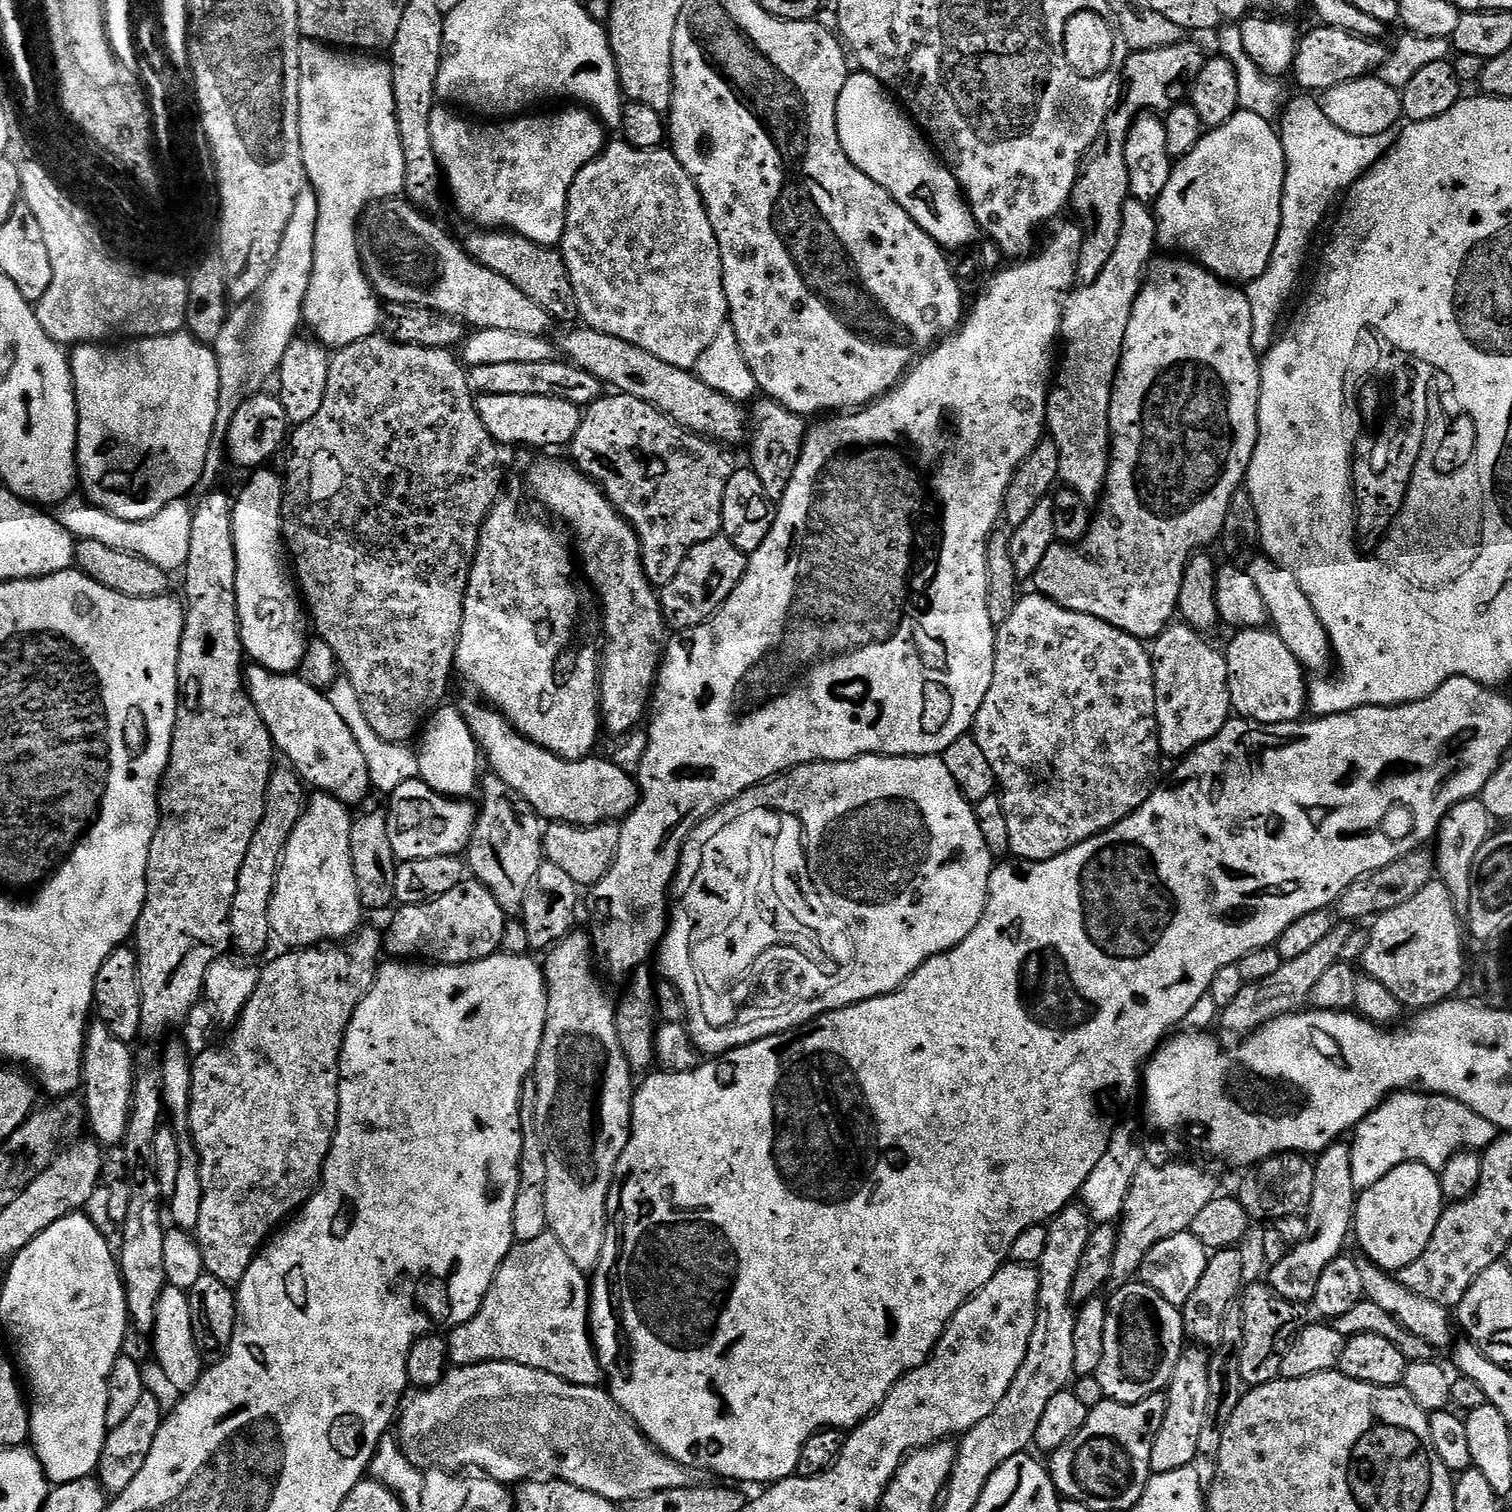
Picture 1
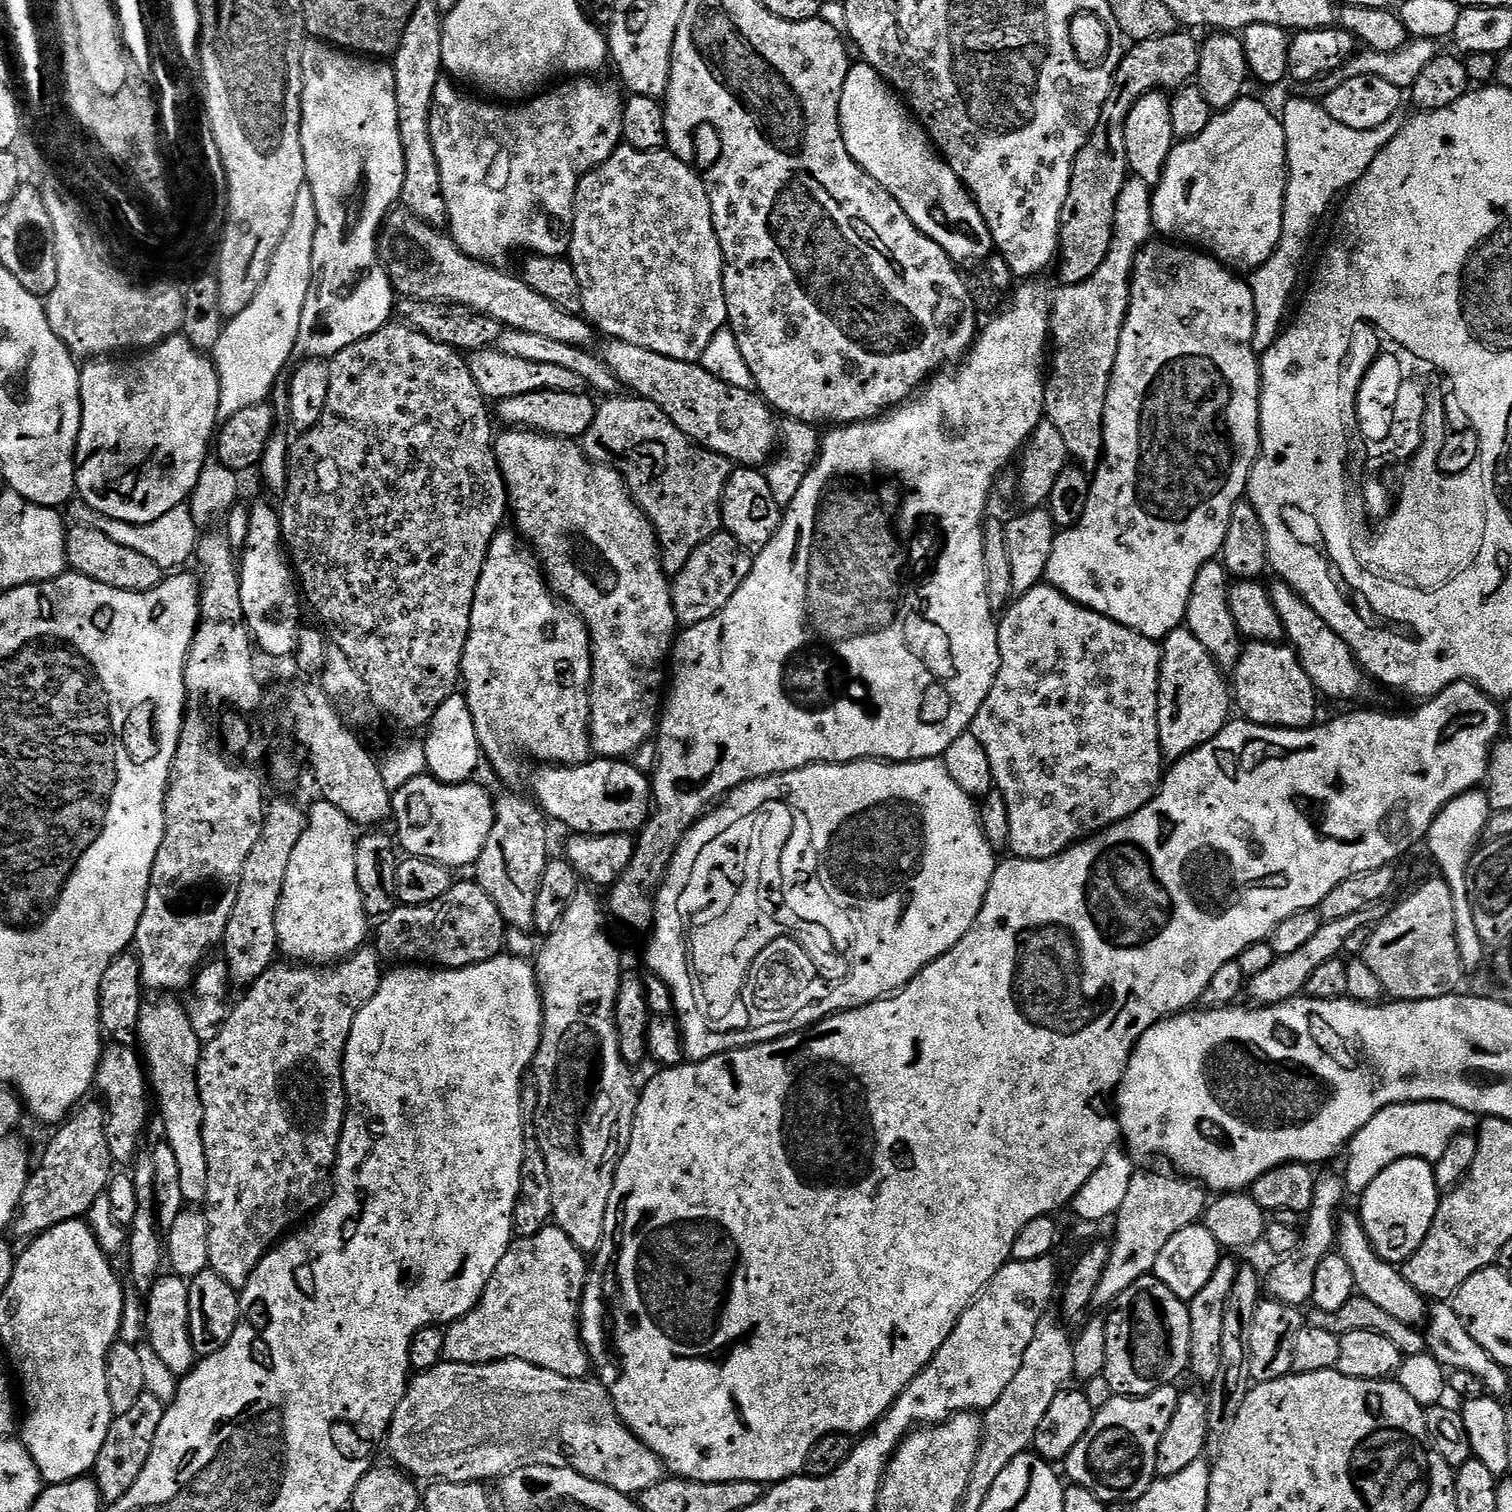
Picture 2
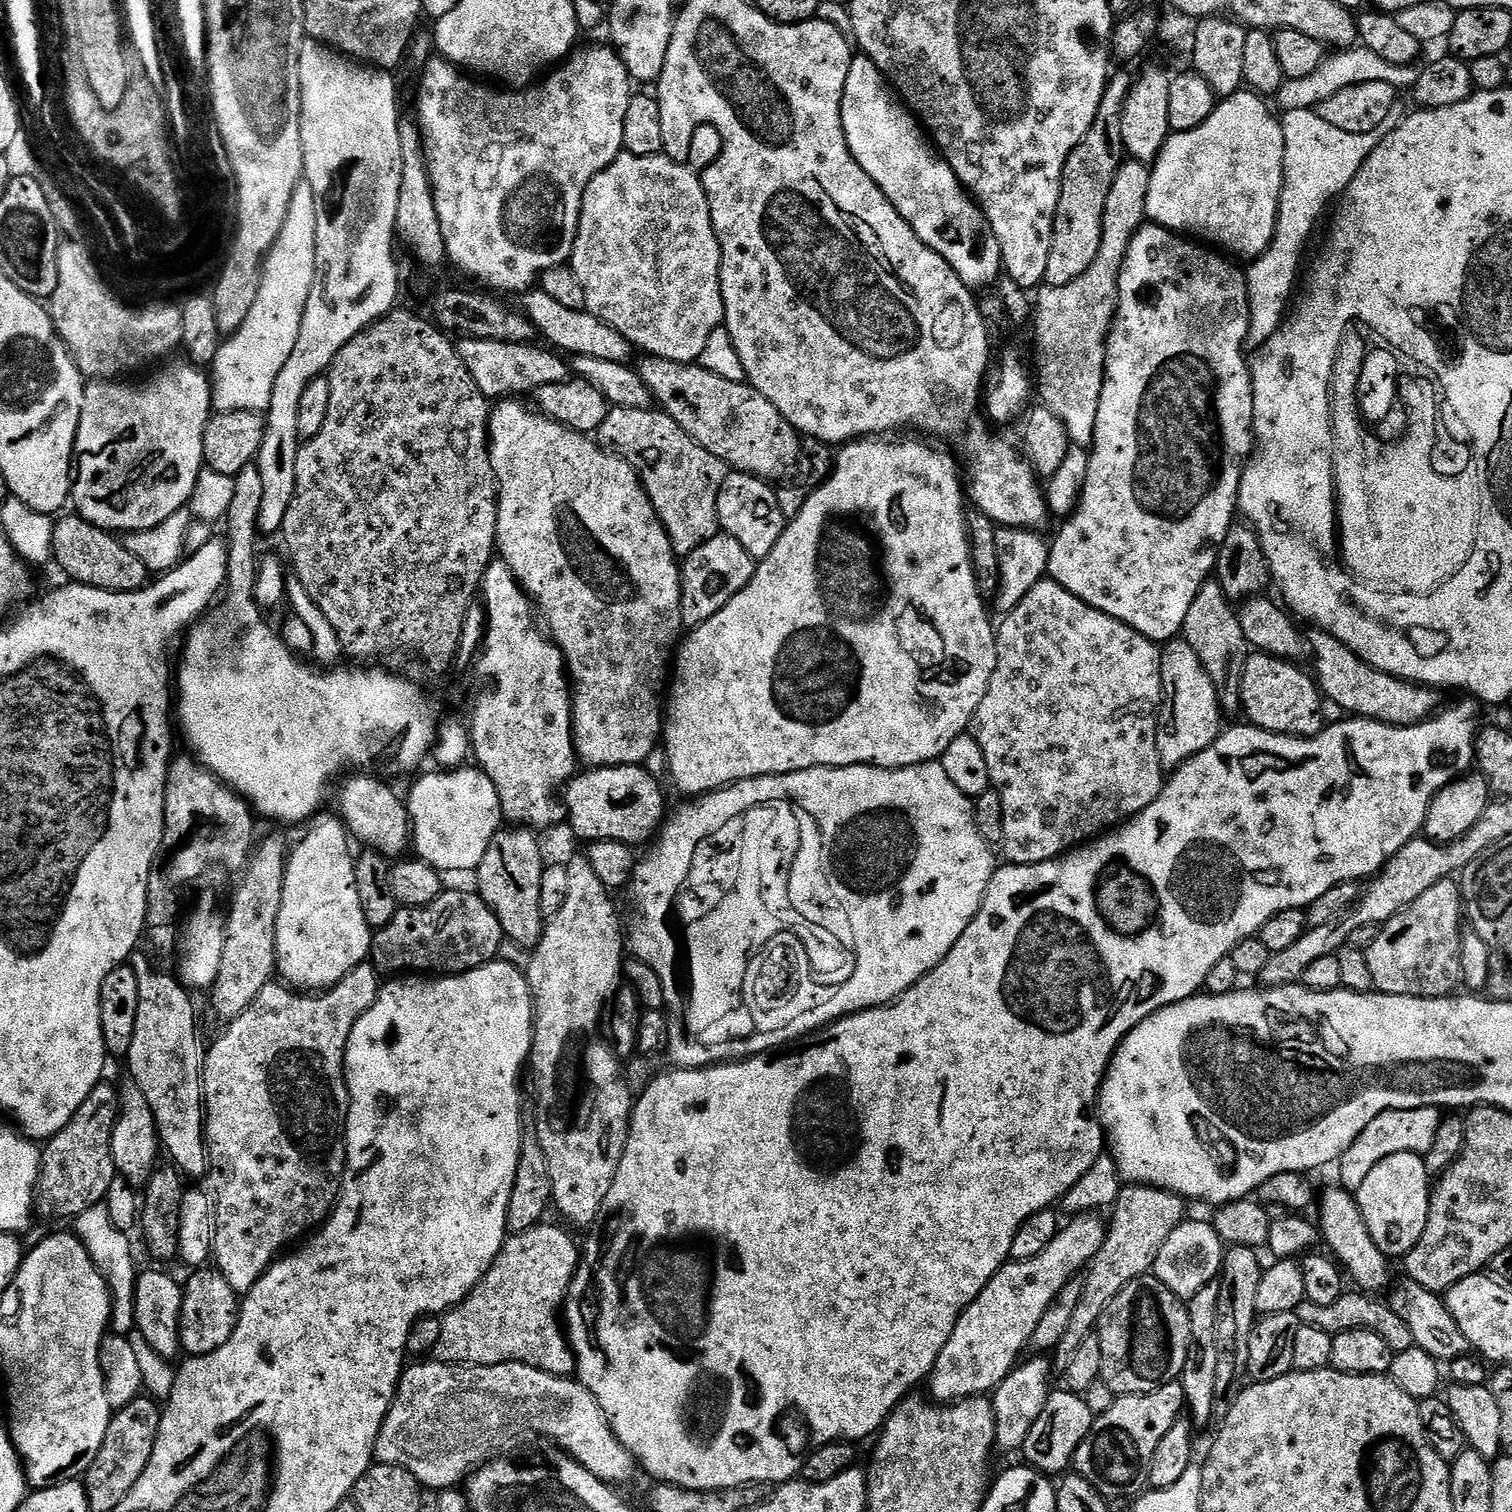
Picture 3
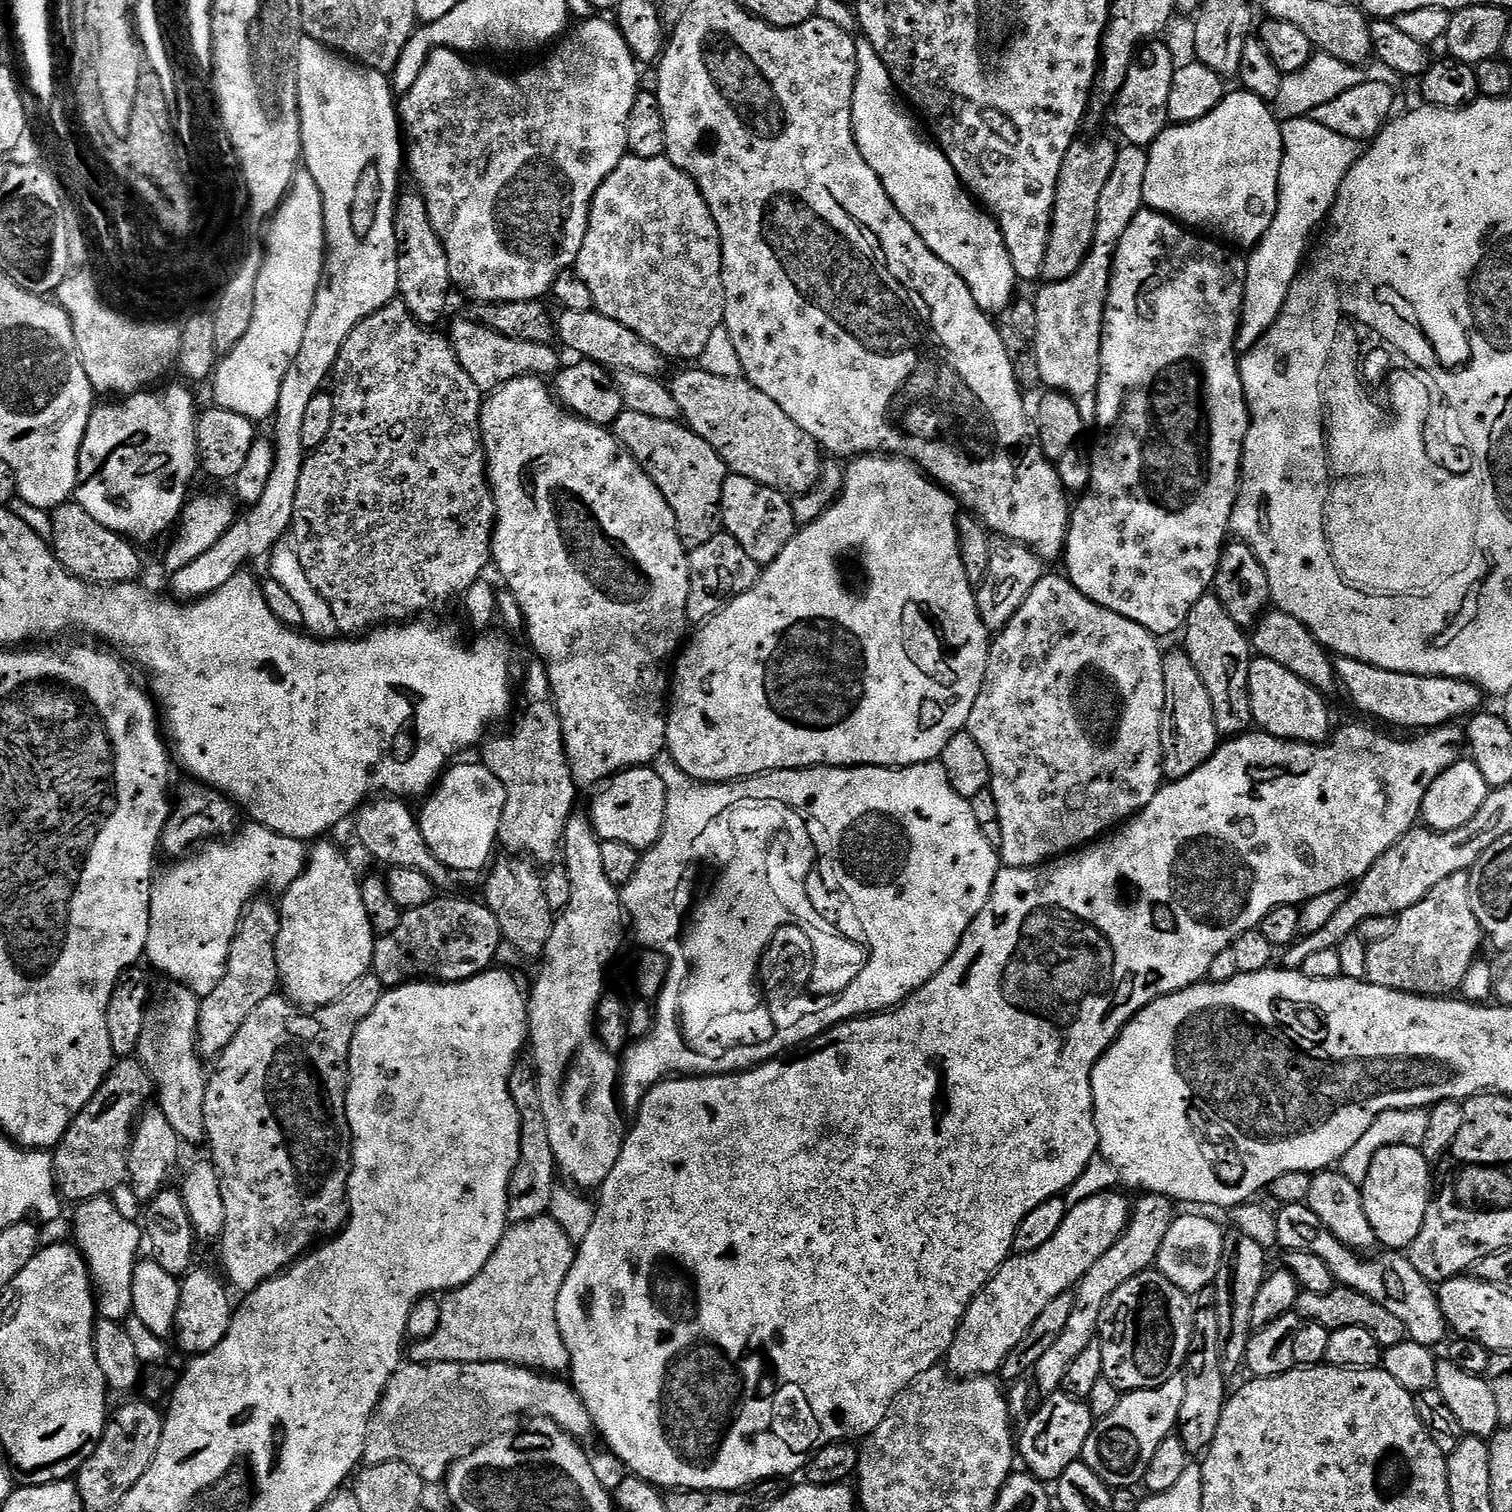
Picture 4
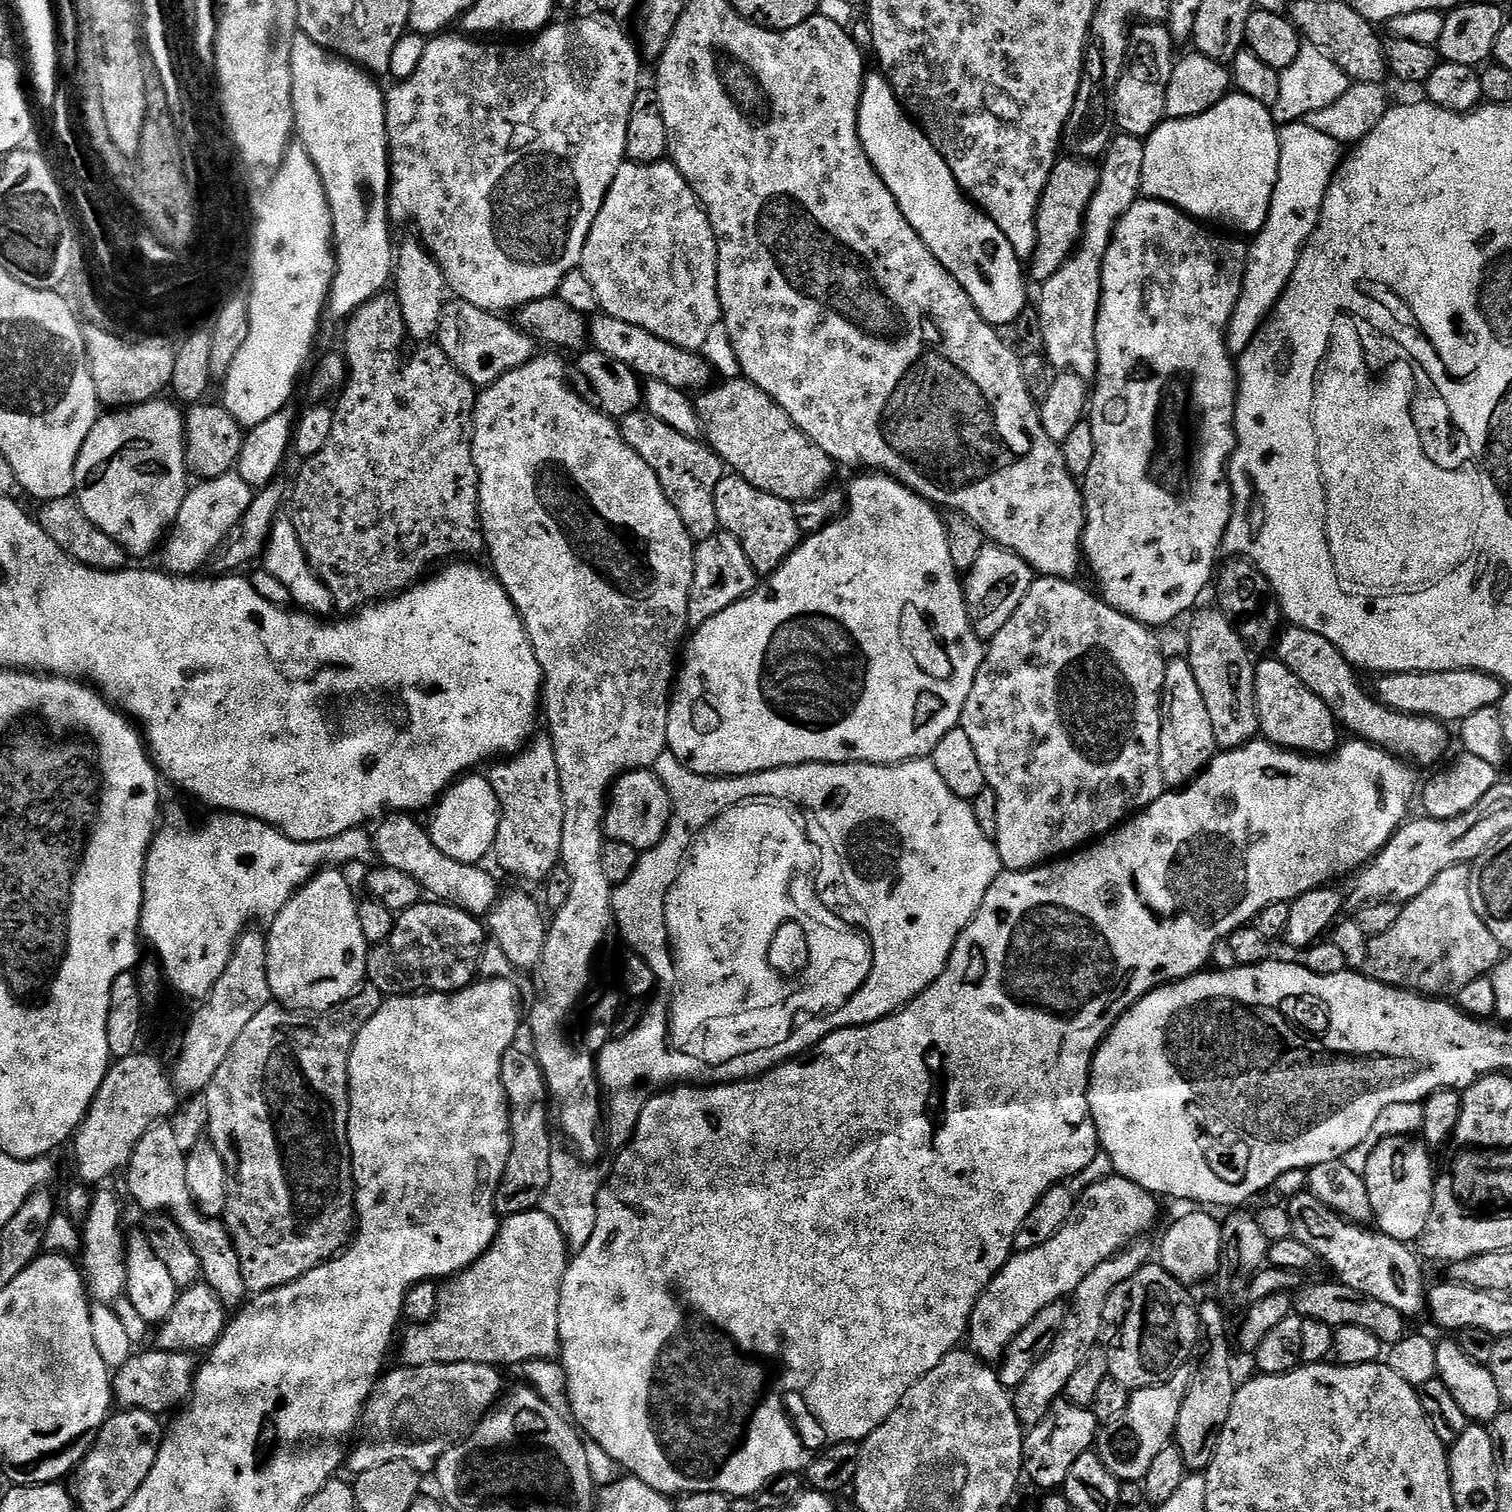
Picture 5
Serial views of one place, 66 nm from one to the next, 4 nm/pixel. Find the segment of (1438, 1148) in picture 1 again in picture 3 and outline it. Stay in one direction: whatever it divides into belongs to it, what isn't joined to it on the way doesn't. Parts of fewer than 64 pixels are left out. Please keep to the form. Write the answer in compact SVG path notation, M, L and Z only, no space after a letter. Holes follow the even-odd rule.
M1415 1108L1414 1110L1390 1110L1378 1114L1362 1134L1346 1150L1346 1154L1338 1161L1340 1168L1339 1183L1347 1192L1355 1193L1366 1182L1366 1177L1382 1158L1390 1158L1390 1154L1414 1154L1415 1156L1427 1157L1428 1152L1434 1146L1434 1138L1438 1138L1438 1130L1442 1123L1442 1112L1438 1108Z

